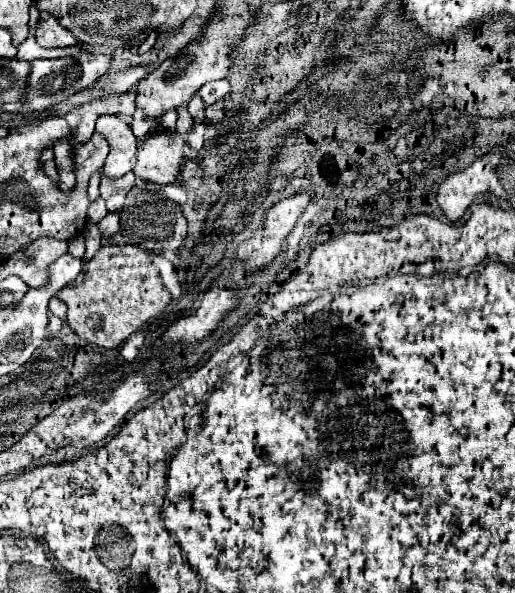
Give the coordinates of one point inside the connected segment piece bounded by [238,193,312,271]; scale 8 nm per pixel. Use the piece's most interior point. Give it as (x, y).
(280, 220)

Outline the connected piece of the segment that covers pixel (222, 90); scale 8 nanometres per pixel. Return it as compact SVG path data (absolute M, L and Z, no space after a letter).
M228 79L210 81L210 83L206 83L206 85L198 91L198 95L204 99L204 103L206 103L206 105L216 103L218 99L222 99L222 97L224 97L224 95L228 95L228 93L230 93L230 83L228 83Z

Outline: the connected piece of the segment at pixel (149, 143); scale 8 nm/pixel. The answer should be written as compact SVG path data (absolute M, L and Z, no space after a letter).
M158 131L140 141L134 175L158 185L174 185L186 161L184 141L178 131Z

